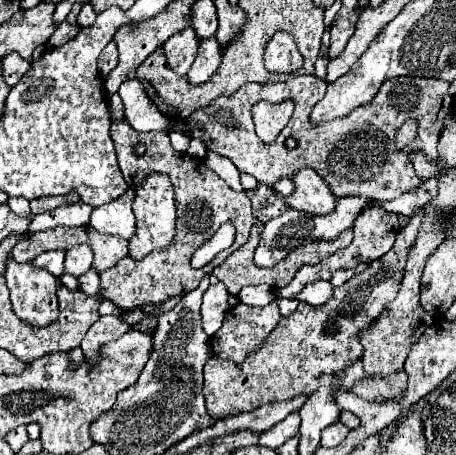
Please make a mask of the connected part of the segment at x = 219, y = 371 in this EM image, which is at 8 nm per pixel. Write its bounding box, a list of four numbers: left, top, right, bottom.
[203,210,425,418]

